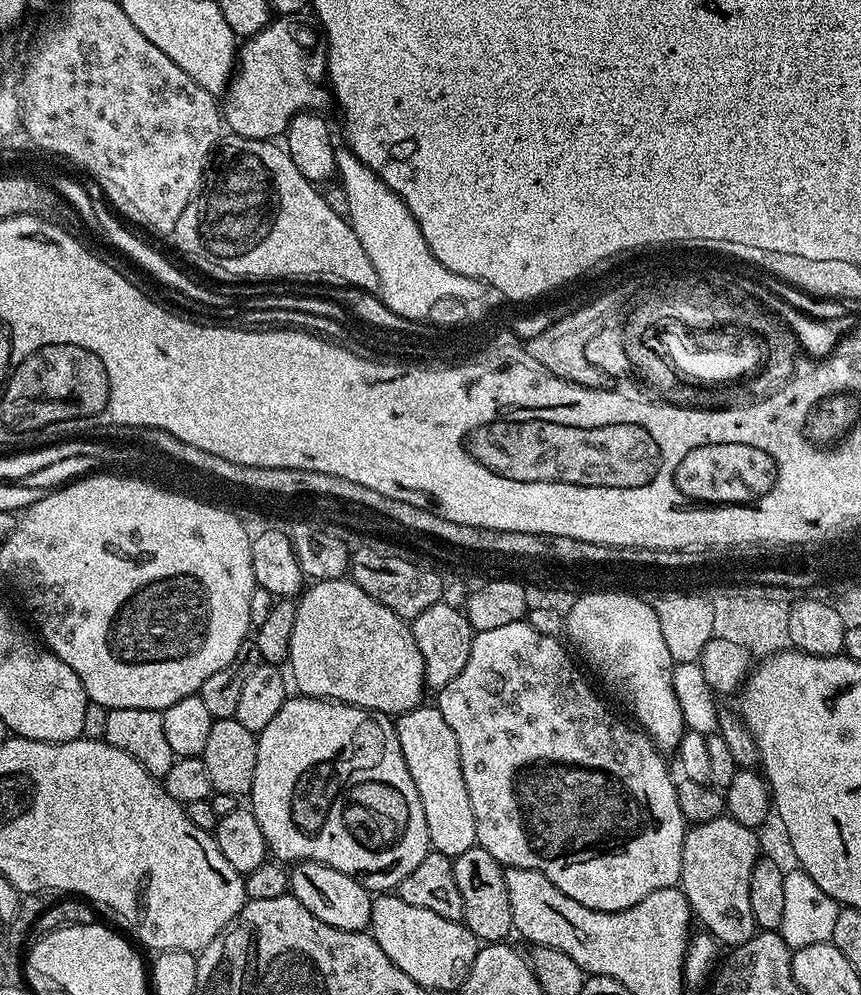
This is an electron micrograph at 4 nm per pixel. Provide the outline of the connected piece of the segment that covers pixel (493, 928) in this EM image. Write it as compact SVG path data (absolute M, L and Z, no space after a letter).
M477 846L466 850L466 854L455 856L452 869L454 882L458 882L458 894L462 894L464 927L469 928L480 942L507 941L514 929L510 914L510 894L506 894L505 865L498 863L490 850Z

